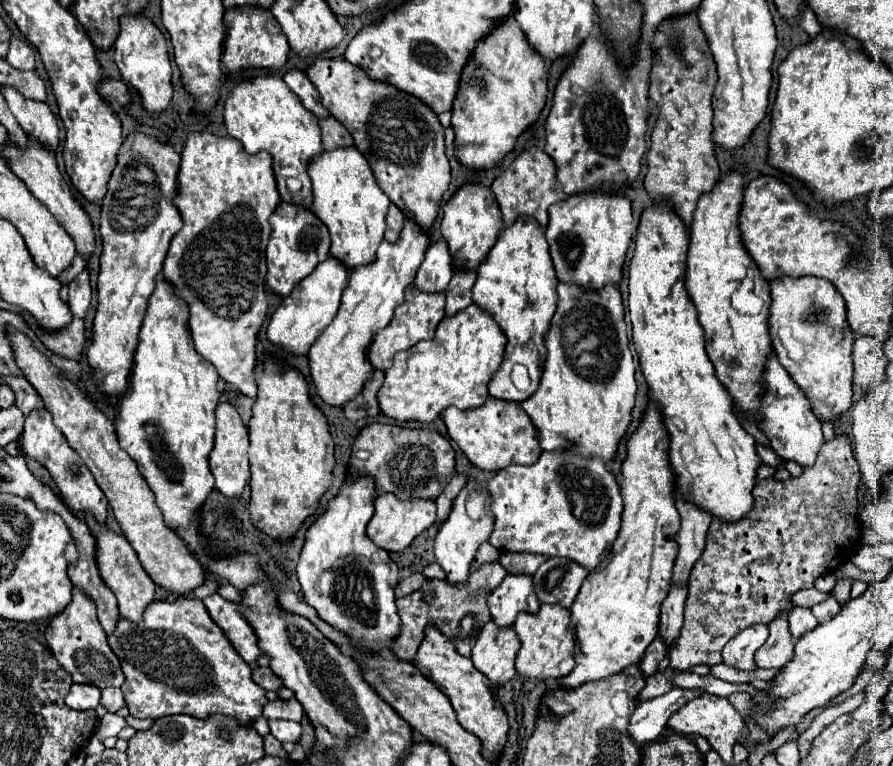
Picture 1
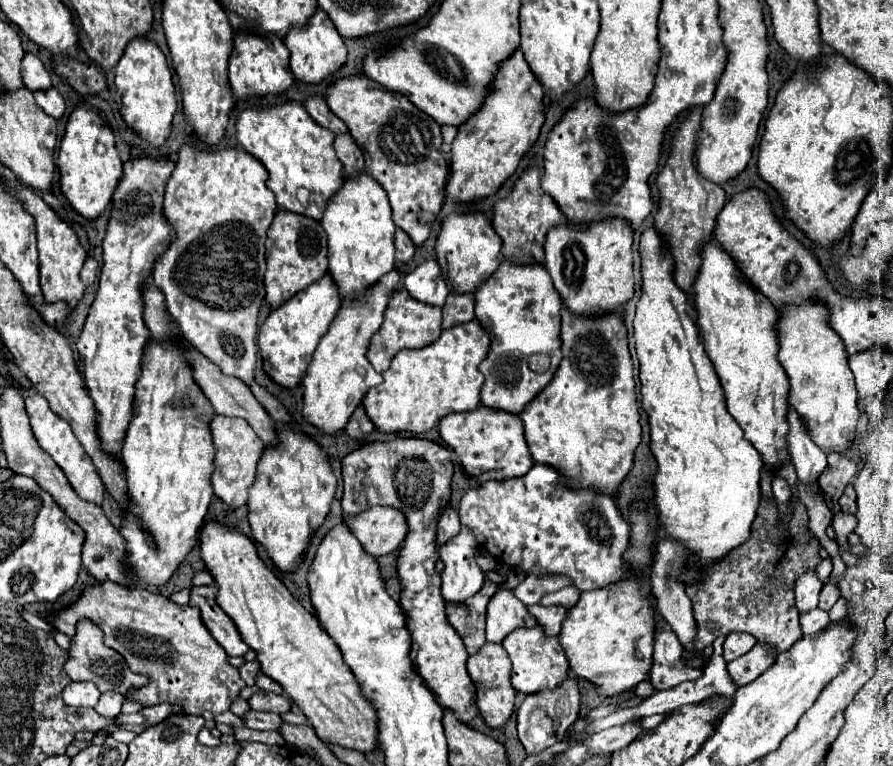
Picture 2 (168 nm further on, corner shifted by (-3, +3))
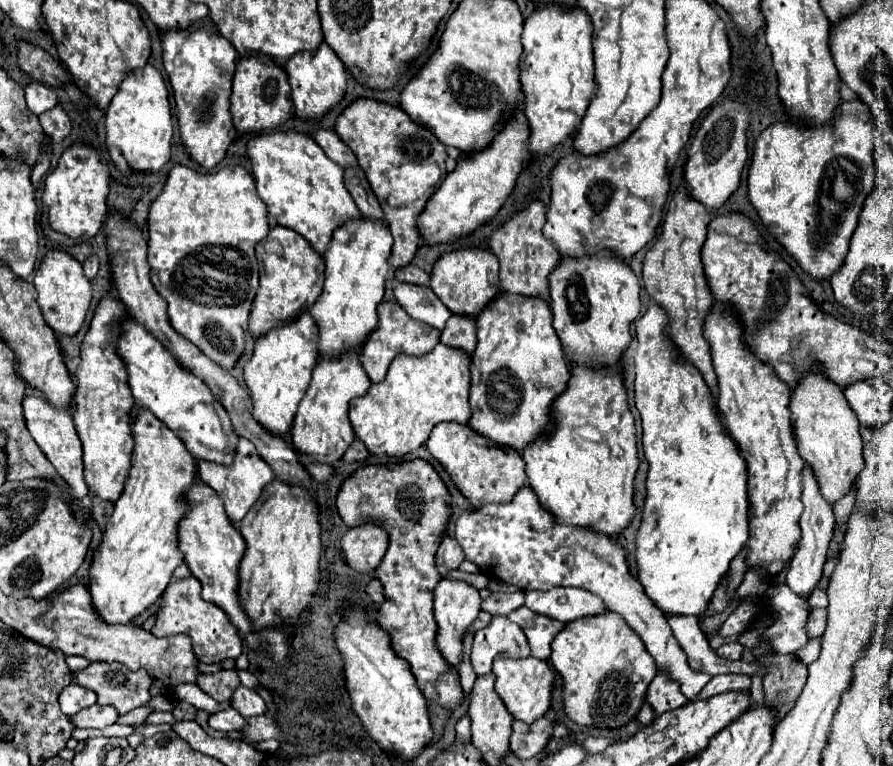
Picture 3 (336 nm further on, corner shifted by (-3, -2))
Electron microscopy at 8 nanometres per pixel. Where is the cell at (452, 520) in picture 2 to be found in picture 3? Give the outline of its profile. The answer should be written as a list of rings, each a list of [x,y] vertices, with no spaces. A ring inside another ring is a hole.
[[[443,537],[439,549],[437,549],[437,569],[439,573],[445,577],[449,569],[457,569],[461,565],[461,561],[465,559],[463,549],[459,547],[459,543],[453,537]]]

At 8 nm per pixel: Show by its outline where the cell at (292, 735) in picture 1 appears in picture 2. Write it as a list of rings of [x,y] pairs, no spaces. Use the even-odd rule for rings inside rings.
[[[249,710],[241,720],[251,730],[277,730],[279,724],[281,724],[279,714],[273,714],[273,712],[255,712],[255,710]]]

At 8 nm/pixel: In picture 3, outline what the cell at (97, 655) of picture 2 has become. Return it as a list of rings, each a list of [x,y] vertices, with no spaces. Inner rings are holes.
[[[91,663],[83,671],[75,671],[73,683],[87,687],[97,693],[97,705],[113,705],[117,713],[127,713],[135,707],[141,707],[149,701],[149,689],[151,689],[151,677],[147,671],[129,671],[119,663]]]

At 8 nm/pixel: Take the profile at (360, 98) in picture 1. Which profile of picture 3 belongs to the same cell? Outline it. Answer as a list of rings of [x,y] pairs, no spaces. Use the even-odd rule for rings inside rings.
[[[363,97],[343,109],[335,131],[353,149],[385,213],[395,239],[391,253],[393,269],[411,263],[421,245],[417,219],[445,177],[445,145],[429,129],[415,123],[401,107]]]

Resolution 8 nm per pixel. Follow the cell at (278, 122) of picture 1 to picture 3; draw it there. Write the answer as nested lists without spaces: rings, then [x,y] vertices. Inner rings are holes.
[[[295,129],[261,133],[249,139],[247,155],[253,163],[257,193],[265,201],[269,213],[279,225],[291,227],[309,239],[321,255],[325,253],[337,225],[351,217],[361,217],[355,201],[343,185],[343,167],[331,161],[309,135]]]

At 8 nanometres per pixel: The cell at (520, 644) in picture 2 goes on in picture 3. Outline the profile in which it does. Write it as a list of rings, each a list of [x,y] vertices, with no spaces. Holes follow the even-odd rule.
[[[501,655],[493,663],[493,673],[497,677],[495,689],[515,719],[533,723],[535,719],[539,719],[541,715],[547,713],[547,709],[551,705],[553,687],[555,687],[555,671],[553,671],[551,661],[543,661],[543,659],[535,659],[535,657],[509,659],[509,657]]]

